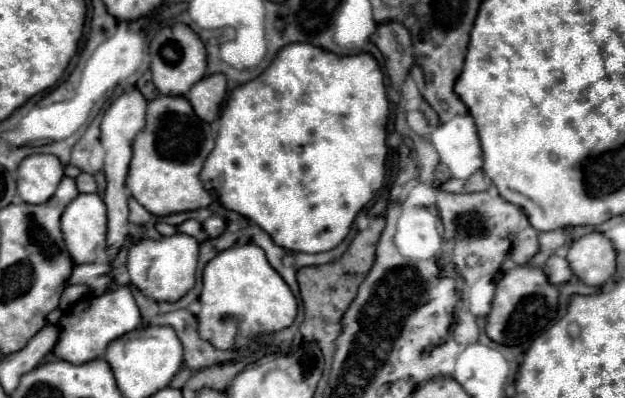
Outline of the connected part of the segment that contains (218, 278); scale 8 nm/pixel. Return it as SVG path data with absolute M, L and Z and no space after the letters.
M254 243L234 245L220 251L208 261L202 281L202 309L198 313L200 335L218 349L246 349L250 337L282 331L290 327L296 317L298 303L294 293L270 267L264 251Z

